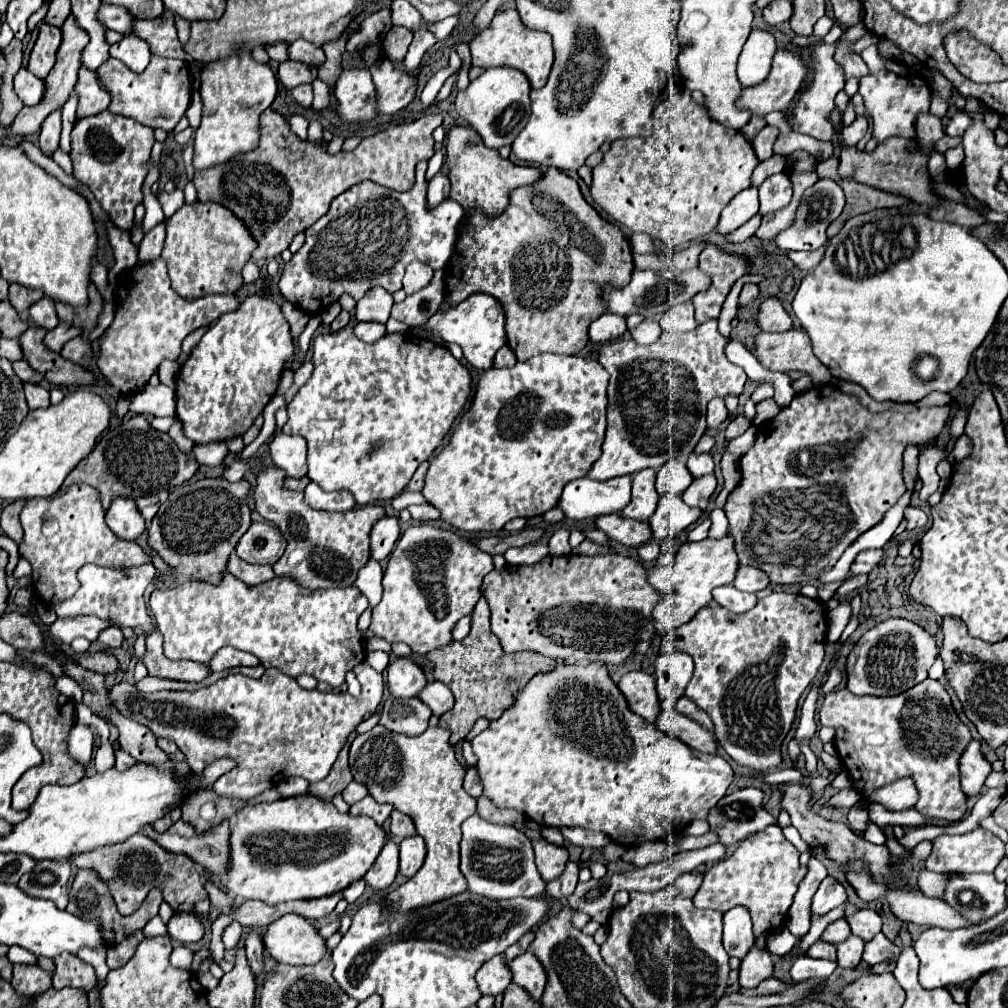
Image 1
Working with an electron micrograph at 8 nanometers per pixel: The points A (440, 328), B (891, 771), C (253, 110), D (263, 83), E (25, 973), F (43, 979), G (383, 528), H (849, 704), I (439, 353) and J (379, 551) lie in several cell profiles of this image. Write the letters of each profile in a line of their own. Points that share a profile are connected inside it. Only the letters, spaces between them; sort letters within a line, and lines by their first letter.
A
B H
C D
E F
G J
I

